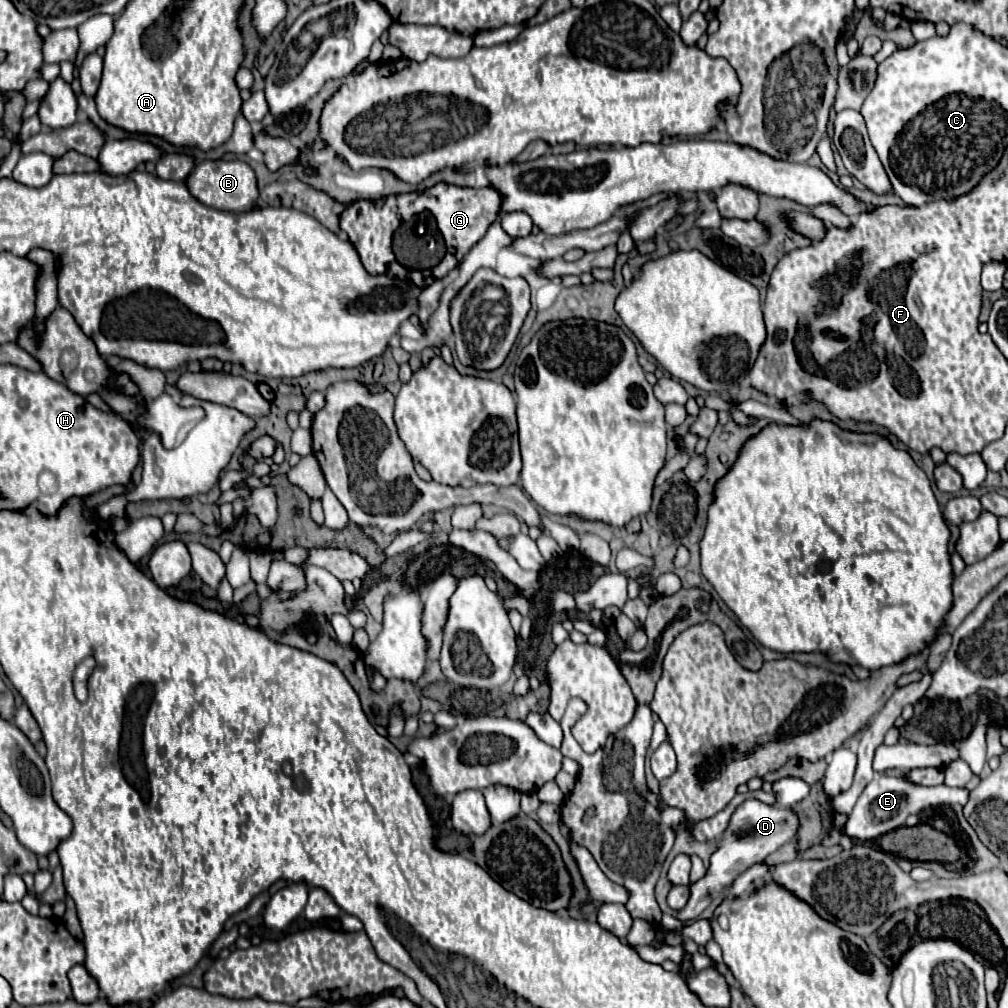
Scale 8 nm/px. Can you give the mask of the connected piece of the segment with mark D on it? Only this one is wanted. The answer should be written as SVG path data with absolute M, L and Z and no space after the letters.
M745 799L735 811L733 817L721 837L717 837L717 849L711 853L707 873L689 885L689 901L685 909L677 913L681 921L693 921L699 917L699 913L717 899L723 891L727 891L733 881L751 865L765 861L771 853L775 853L779 847L783 847L787 841L793 841L797 837L799 829L799 817L793 807L781 807L781 805L767 805L757 799Z

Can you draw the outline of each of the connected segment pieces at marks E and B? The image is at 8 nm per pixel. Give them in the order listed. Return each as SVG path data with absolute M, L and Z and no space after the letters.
M875 775L875 779L865 787L861 793L855 809L851 811L851 817L845 825L845 835L857 841L873 841L897 827L905 825L905 819L911 813L919 813L925 807L933 805L965 805L969 801L969 789L965 787L947 787L947 785L937 785L937 787L919 787L909 783L905 777L887 777L887 775Z
M205 159L195 165L195 169L185 179L185 185L195 199L199 199L201 203L205 203L209 207L221 209L221 211L235 211L235 213L247 211L257 203L257 197L259 197L253 169L247 163L237 161L237 159L233 159L233 161Z

